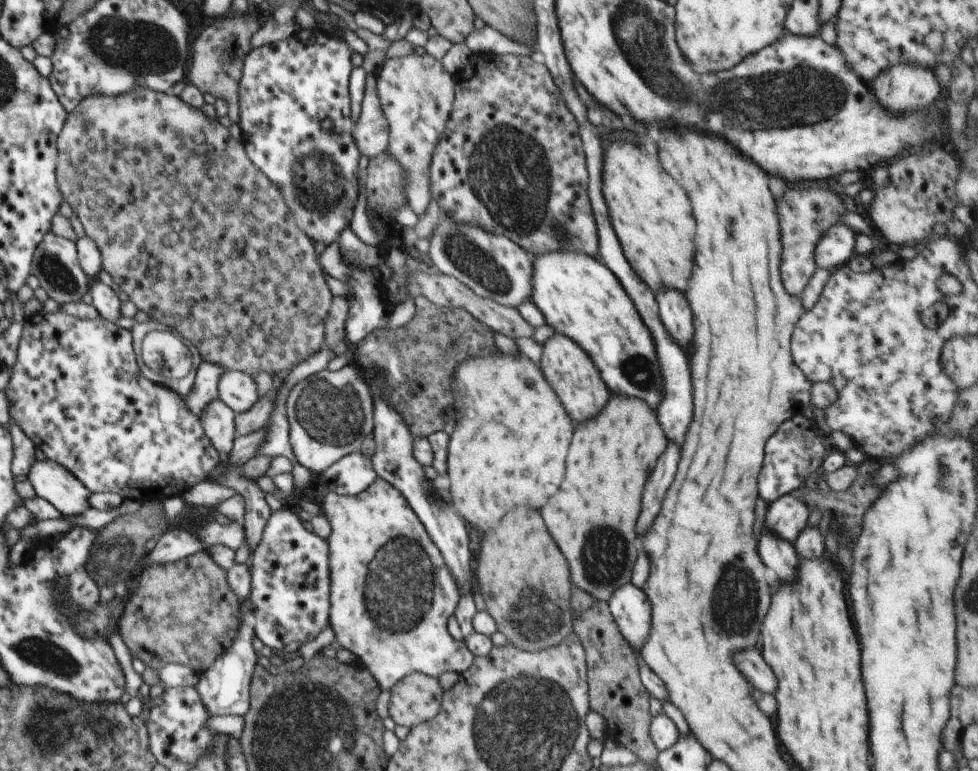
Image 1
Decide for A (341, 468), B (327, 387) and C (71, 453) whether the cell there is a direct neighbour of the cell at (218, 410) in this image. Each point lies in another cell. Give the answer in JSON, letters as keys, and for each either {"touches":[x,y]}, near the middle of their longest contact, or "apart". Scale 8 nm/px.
{"A":"apart","B":"apart","C":{"touches":[209,438]}}

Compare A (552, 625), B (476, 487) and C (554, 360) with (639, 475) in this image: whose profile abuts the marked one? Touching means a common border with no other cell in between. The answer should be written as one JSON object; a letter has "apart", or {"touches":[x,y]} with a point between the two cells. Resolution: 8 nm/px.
{"A":{"touches":[557,547]},"B":{"touches":[566,457]},"C":{"touches":[598,415]}}

